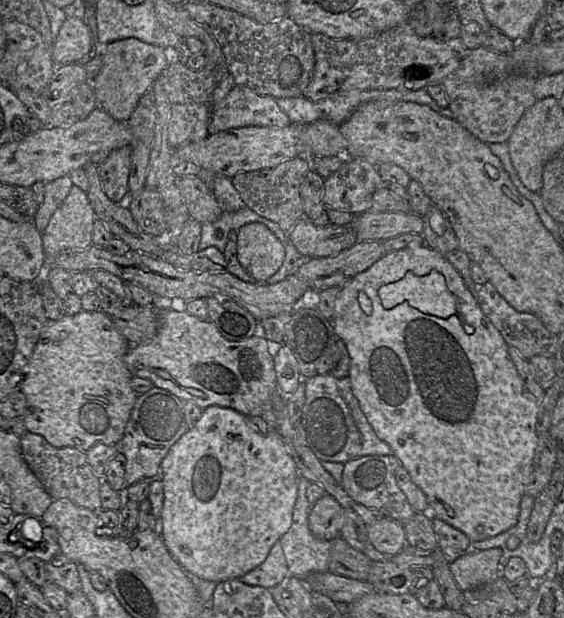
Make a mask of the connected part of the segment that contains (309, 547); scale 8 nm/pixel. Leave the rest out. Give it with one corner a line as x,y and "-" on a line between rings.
299,478
297,500
293,509
292,524
289,530
280,538
279,543
283,549
290,576
297,577
306,582
307,578
316,572
329,571
331,556
331,541
315,537
309,528
309,514
312,504
308,502
306,492
311,482

